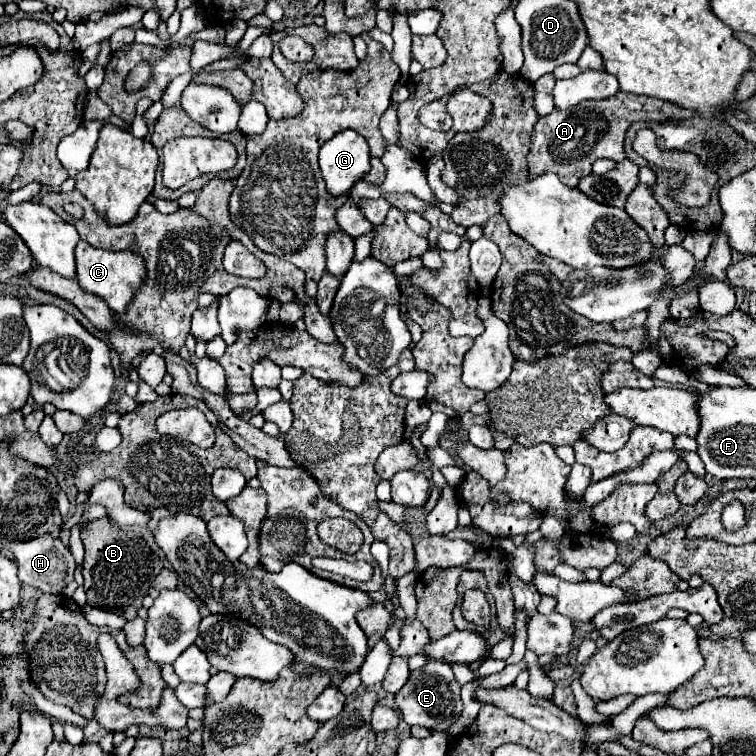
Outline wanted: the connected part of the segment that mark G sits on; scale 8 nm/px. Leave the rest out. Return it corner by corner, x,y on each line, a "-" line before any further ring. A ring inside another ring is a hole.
341,131
329,139
319,151
319,167
325,179
325,189
331,197
351,191
369,171
369,145
355,131

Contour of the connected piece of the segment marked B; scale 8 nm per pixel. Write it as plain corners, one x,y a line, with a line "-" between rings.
109,517
87,523
81,529
81,541
85,547
81,573
85,577
83,589
87,593
87,603
97,609
111,611
123,619
137,617
143,597
147,595
153,579
163,569
163,559
153,555
139,533
115,527
109,523

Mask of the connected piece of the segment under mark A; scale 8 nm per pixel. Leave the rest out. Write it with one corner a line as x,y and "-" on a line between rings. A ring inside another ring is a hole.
615,93
609,99
601,101
583,101
567,111
553,111
547,117
541,117
535,123
531,145
527,153
527,167
529,175
537,177
543,173
555,173
567,187
577,187
579,179
591,173
591,165
597,159
613,159
623,161
623,141
625,131
635,121
667,121
667,119
679,119
679,117
695,117
701,115
699,111
689,111
685,107
679,107
675,103
655,99
655,97
643,97
643,95
631,95
631,93

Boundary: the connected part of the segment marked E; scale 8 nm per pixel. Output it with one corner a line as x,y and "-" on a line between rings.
427,661
421,669
411,671
407,683
395,693
395,705
407,725
421,725
433,731
445,731
461,713
461,685
453,677
453,669
443,661

